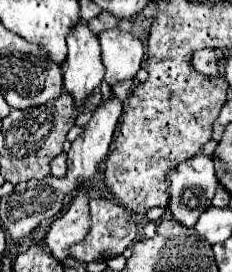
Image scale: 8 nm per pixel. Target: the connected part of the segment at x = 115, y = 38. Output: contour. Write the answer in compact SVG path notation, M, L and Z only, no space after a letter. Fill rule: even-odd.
M107 30L99 34L101 56L107 68L105 82L115 86L125 80L133 80L143 62L143 44L131 32Z

